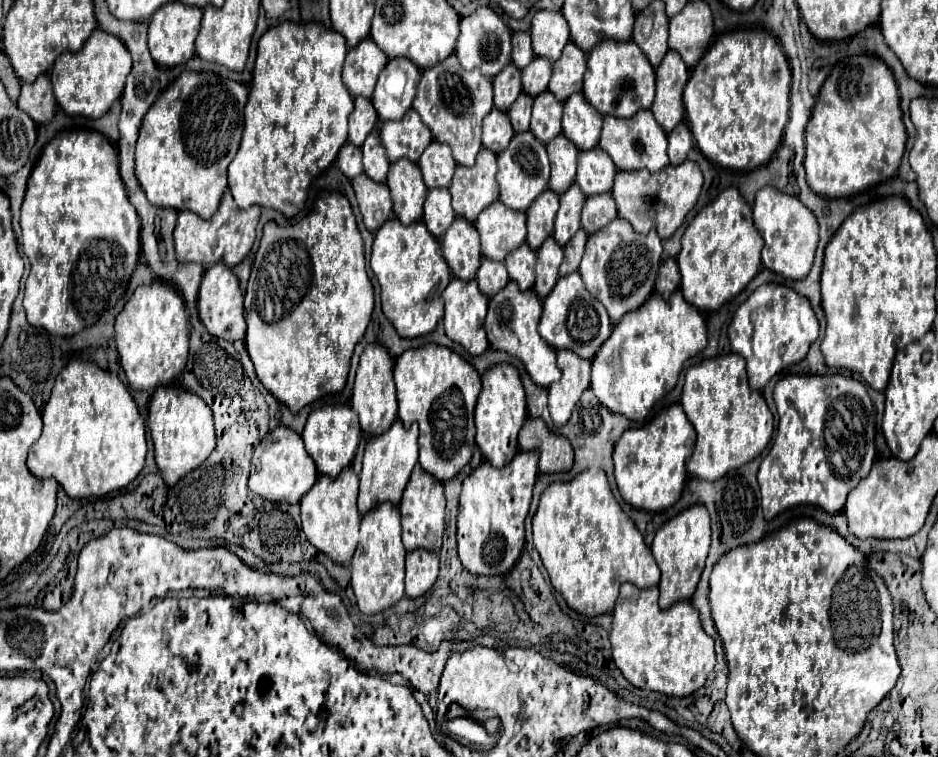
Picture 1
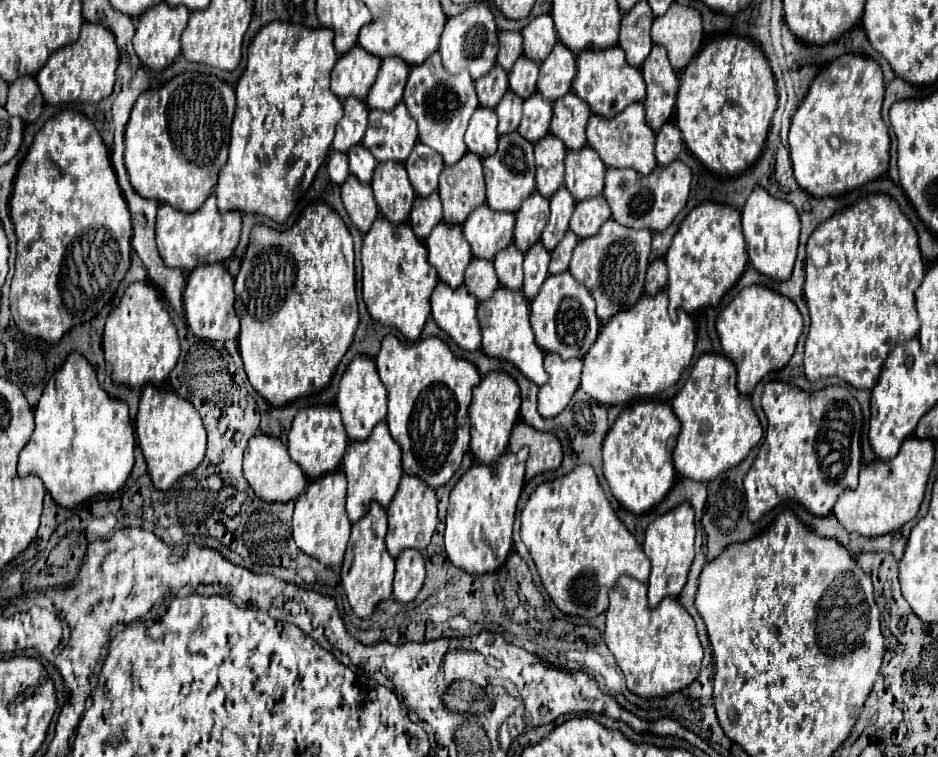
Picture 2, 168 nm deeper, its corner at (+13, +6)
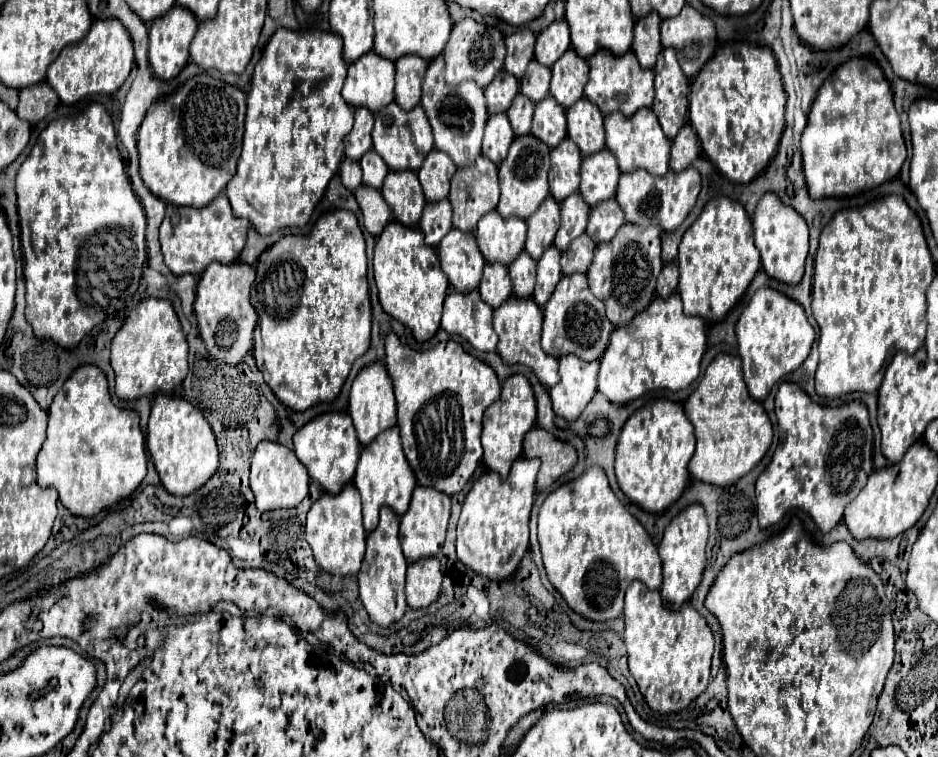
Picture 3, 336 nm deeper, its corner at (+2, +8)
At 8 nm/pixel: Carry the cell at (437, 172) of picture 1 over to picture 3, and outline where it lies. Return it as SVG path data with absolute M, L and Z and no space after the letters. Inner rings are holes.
M433 149L425 157L417 175L419 175L419 181L421 181L421 187L423 187L427 201L447 199L449 183L451 183L451 177L453 177L455 171L457 171L455 163L443 151Z

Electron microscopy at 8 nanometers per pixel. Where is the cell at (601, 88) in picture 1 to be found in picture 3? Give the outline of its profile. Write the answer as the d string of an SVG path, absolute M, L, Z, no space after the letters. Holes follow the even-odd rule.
M597 51L593 57L589 57L589 65L591 65L591 73L585 85L585 97L591 103L595 103L603 115L619 111L625 117L631 117L635 111L653 105L655 99L653 71L641 69L633 51L627 51L621 57L615 57L609 51Z

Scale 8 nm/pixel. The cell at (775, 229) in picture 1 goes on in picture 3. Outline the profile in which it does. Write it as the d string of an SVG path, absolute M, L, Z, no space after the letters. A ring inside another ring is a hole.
M765 193L755 209L753 215L753 233L755 233L755 245L761 251L761 261L763 269L769 277L795 285L803 277L805 269L805 257L807 257L807 239L809 239L809 229L805 219L793 207L787 207L775 193Z

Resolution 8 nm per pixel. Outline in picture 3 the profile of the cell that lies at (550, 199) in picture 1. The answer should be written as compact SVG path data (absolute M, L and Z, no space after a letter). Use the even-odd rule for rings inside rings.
M549 195L549 199L545 199L545 203L541 203L541 207L527 219L529 231L525 251L535 261L539 261L543 251L553 245L553 237L559 227L559 209L561 205Z

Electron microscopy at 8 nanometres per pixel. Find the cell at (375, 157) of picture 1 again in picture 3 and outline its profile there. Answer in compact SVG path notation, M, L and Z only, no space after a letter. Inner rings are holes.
M373 149L361 157L361 169L363 169L363 185L381 189L383 179L389 173L389 167Z

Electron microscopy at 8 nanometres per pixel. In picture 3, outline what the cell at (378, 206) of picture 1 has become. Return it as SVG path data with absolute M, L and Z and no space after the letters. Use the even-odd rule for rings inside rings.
M357 187L355 199L361 207L363 213L363 225L371 235L381 235L383 227L391 221L391 209L385 203L381 191L371 189L371 187Z

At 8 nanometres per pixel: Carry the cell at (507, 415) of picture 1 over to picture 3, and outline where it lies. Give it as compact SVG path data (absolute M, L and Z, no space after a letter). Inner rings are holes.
M511 375L505 383L503 383L503 391L501 391L501 399L495 401L483 417L483 435L481 435L481 443L483 443L483 461L487 465L489 471L499 473L501 477L509 475L511 465L517 457L521 457L521 445L523 445L523 437L529 429L535 427L535 397L531 391L531 385L527 381L527 377L523 375Z

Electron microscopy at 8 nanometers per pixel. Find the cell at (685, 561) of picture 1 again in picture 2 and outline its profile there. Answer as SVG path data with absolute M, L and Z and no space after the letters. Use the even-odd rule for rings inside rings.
M682 503L670 509L648 525L644 553L652 561L652 573L648 581L648 605L650 609L654 609L664 597L678 597L678 593L686 585L688 569L694 559L694 511L690 503Z

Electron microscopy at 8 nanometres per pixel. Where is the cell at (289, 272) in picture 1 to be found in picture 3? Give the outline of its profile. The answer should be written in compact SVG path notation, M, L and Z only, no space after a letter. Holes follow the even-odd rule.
M343 209L331 211L315 223L309 235L281 237L259 257L251 303L259 315L253 355L275 397L291 411L305 411L319 401L333 401L339 395L353 361L369 349L371 335L365 239L357 225L357 217Z

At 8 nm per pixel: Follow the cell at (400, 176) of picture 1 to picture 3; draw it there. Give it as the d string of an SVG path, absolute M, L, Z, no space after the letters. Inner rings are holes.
M389 171L381 195L389 203L395 221L405 227L417 227L425 207L425 195L415 171Z

